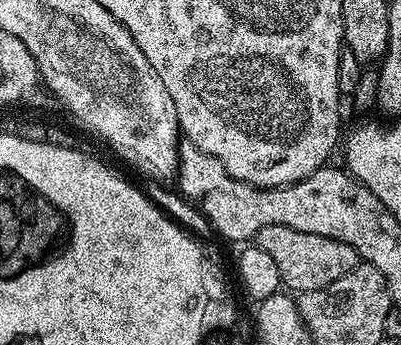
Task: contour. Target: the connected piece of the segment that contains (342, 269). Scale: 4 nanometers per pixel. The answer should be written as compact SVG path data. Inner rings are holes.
M266 225L255 237L255 246L270 253L274 265L278 265L281 284L289 292L317 291L350 273L358 262L356 250L342 241L330 237L318 237L318 233L302 233L286 225Z

